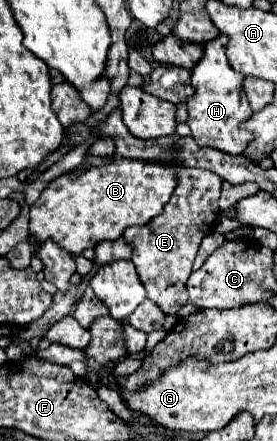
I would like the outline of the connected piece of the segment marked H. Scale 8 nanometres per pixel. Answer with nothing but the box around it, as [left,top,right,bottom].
[186,35,254,155]

